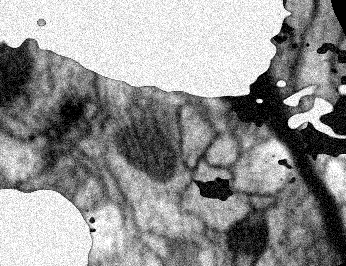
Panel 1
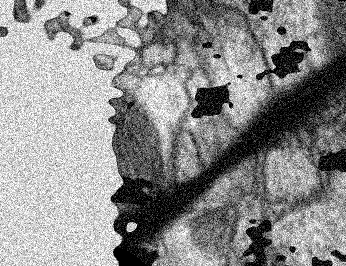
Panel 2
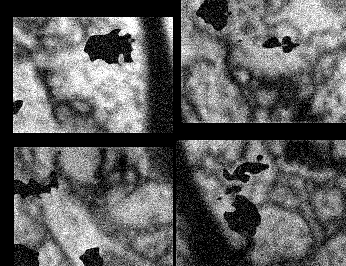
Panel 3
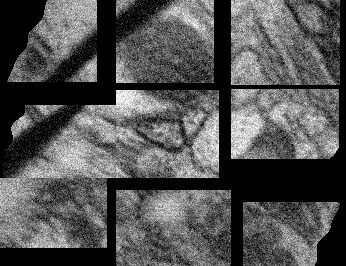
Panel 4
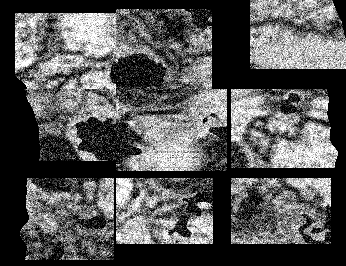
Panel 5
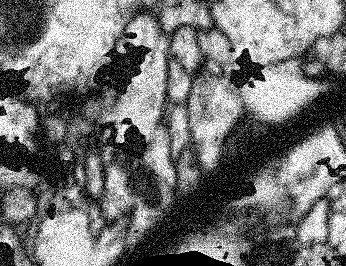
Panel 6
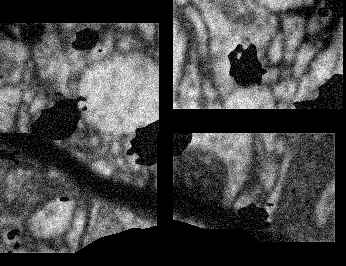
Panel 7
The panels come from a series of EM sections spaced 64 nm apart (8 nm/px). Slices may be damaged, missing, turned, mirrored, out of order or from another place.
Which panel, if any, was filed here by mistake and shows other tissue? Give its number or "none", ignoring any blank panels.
7

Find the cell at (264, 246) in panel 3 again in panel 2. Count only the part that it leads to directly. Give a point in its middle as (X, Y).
(289, 174)

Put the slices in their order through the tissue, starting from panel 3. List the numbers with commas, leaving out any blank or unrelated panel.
3, 4, 6, 2, 1, 5

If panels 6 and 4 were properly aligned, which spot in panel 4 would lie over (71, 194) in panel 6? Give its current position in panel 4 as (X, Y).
(130, 265)

